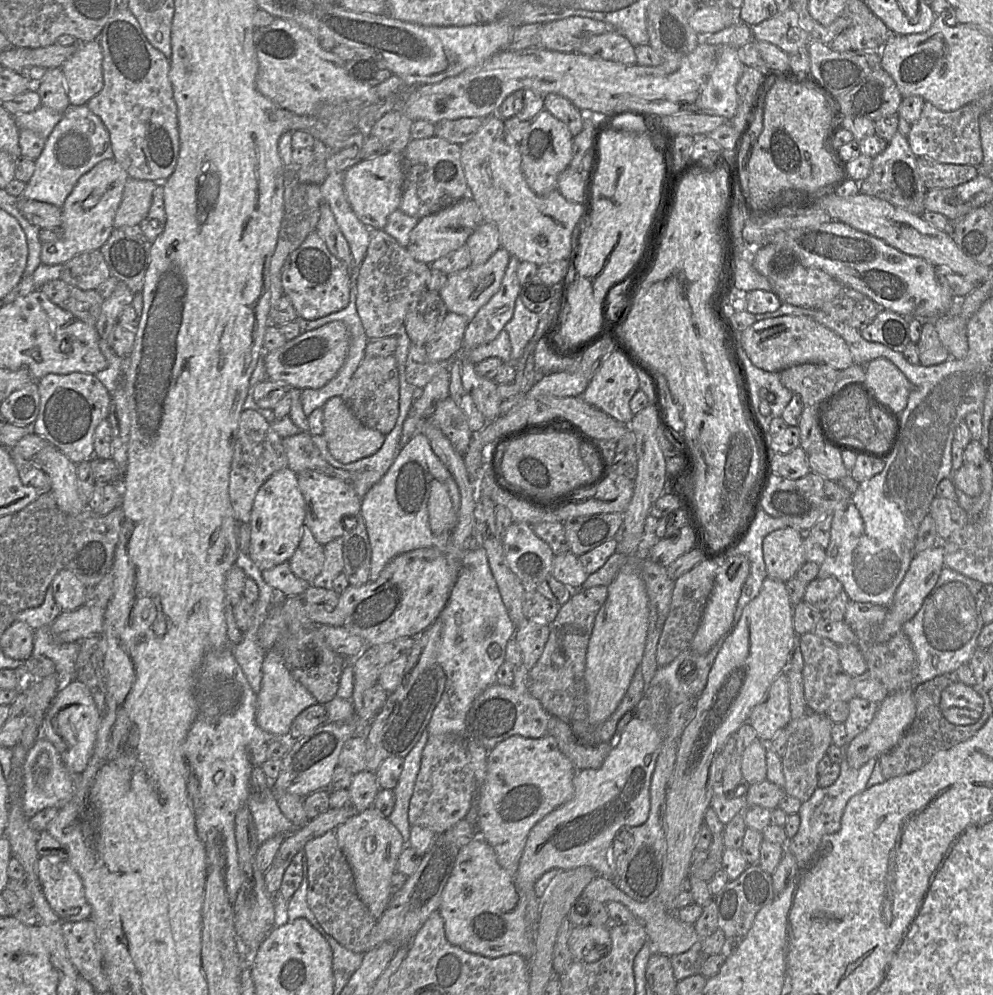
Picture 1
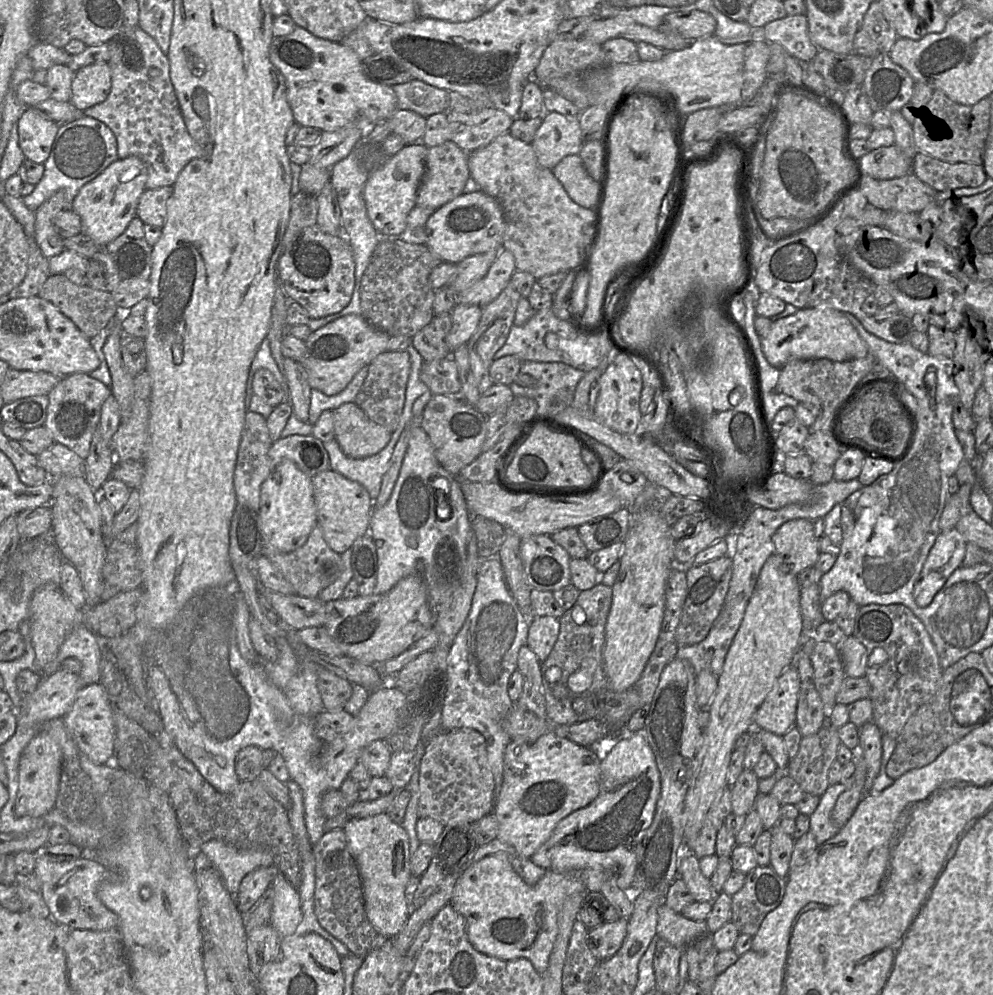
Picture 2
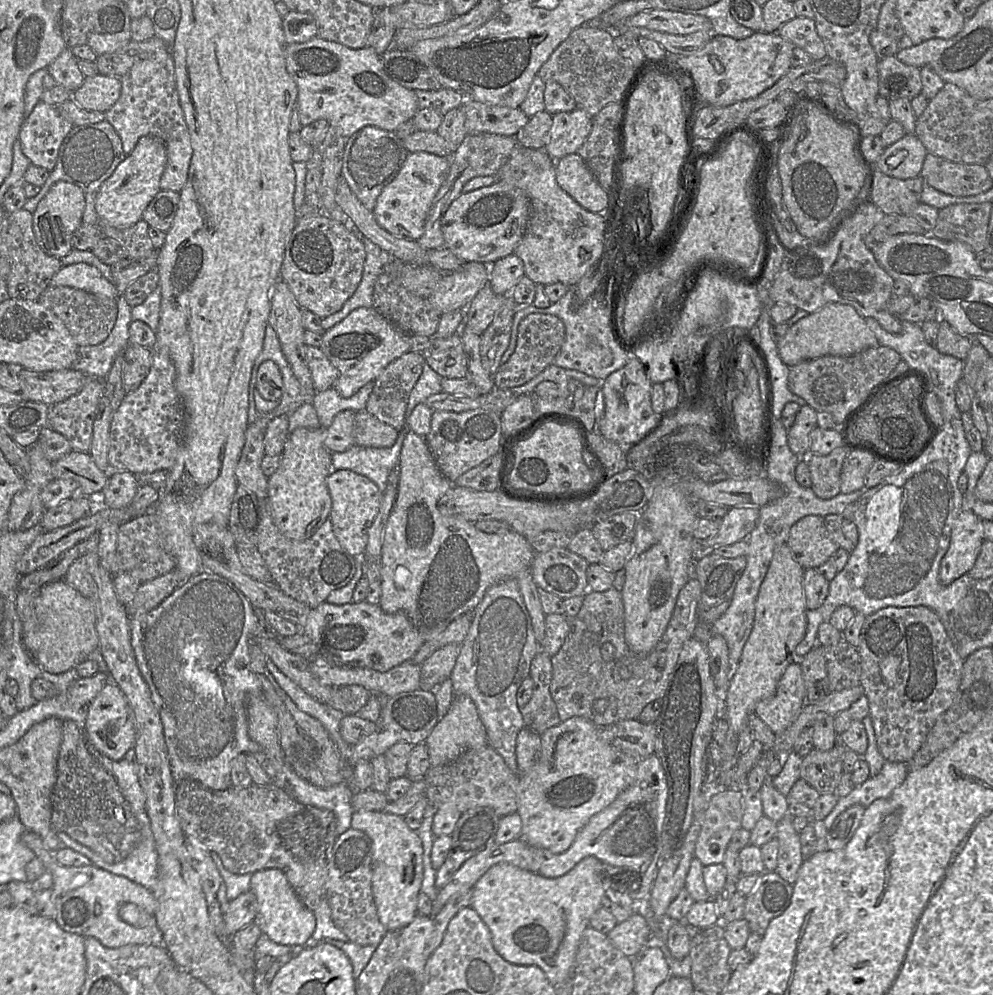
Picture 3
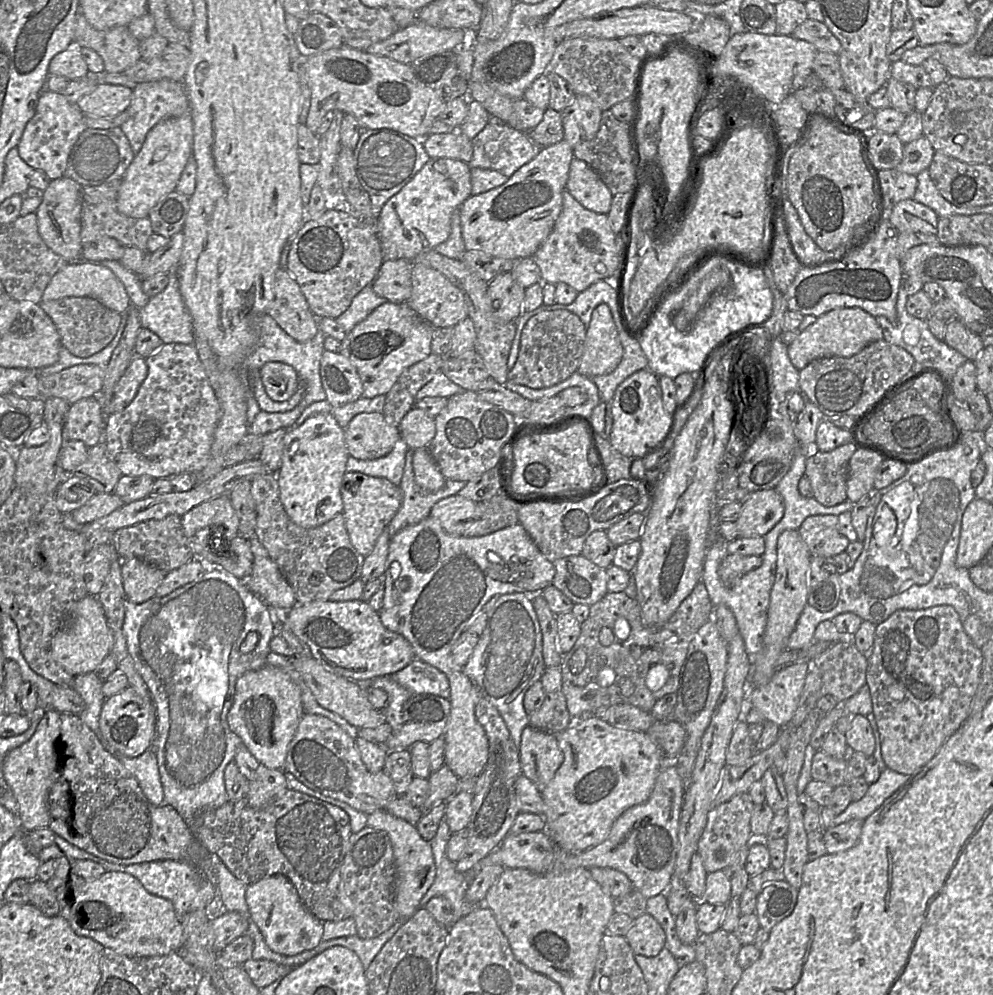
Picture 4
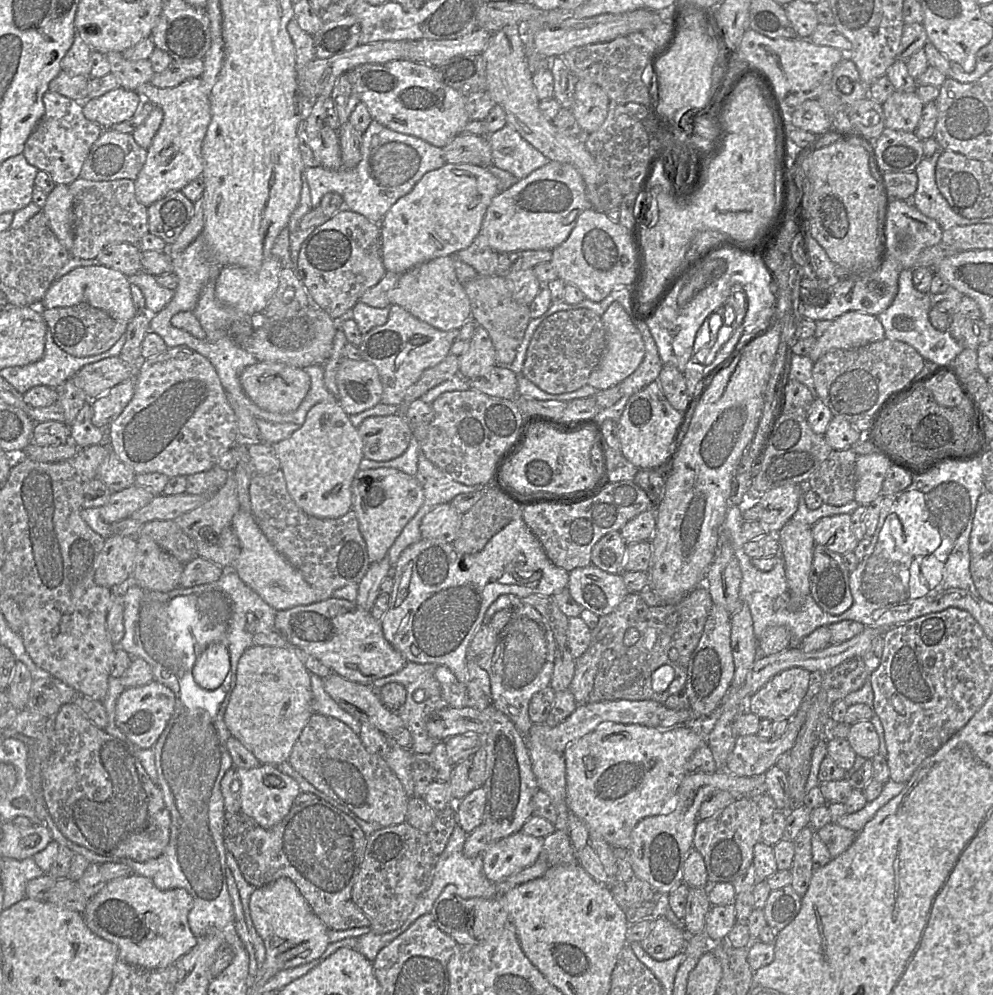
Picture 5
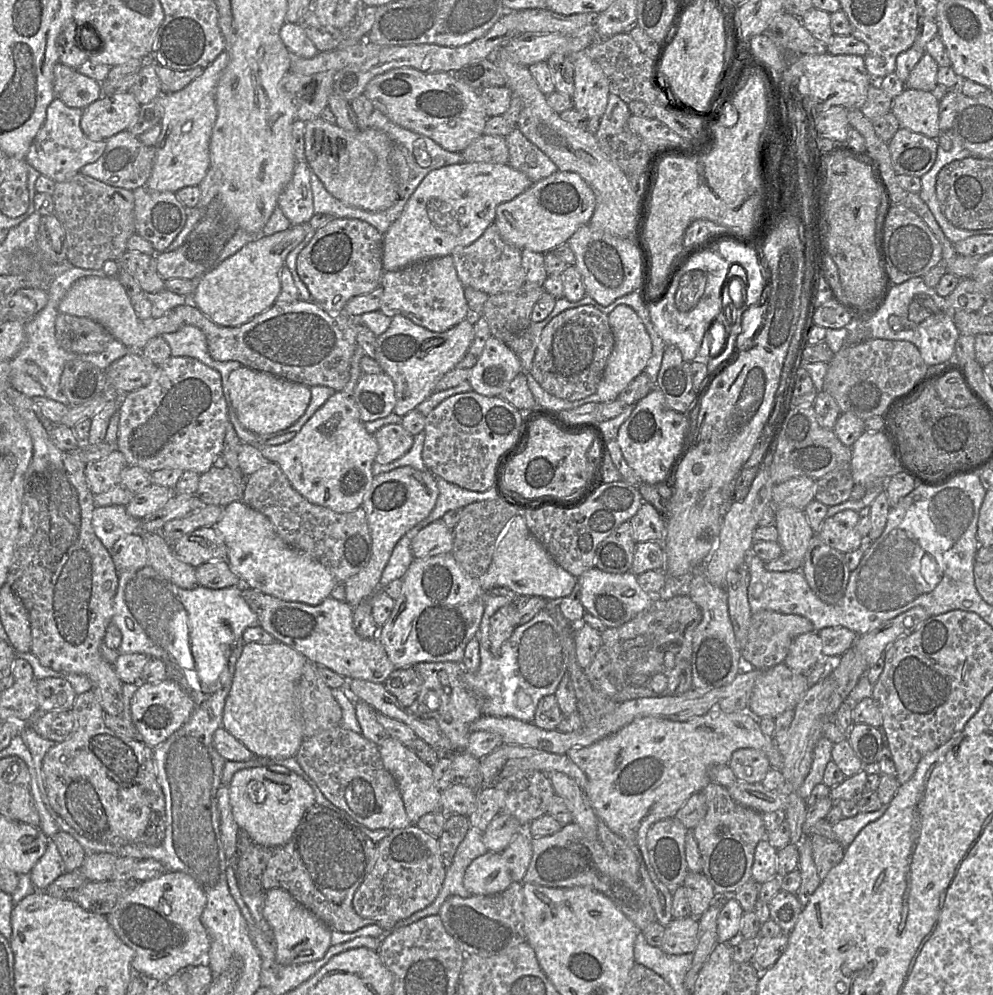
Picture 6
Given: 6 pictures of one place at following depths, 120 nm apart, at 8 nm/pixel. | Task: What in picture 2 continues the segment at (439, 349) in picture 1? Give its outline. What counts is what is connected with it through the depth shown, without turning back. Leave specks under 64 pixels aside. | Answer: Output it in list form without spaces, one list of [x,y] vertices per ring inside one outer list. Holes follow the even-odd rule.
[[[457,304],[451,311],[452,327],[446,337],[451,351],[454,351],[474,334],[481,318],[482,308],[477,305]]]

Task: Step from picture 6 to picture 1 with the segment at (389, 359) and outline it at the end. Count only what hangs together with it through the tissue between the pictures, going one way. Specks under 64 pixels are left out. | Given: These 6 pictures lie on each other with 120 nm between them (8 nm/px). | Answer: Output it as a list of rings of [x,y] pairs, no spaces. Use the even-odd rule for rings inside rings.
[[[341,321],[327,323],[317,329],[288,340],[282,347],[265,352],[267,380],[281,383],[287,388],[319,389],[327,384],[342,367],[348,353],[350,336]]]

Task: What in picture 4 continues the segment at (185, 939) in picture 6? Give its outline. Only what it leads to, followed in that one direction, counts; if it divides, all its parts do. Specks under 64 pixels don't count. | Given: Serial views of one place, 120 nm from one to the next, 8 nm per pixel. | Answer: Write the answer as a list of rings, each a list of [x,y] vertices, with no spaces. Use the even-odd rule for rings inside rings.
[[[106,872],[97,879],[84,880],[76,900],[63,916],[79,934],[127,957],[167,955],[178,952],[183,945],[183,928],[172,903],[149,893],[125,872]]]

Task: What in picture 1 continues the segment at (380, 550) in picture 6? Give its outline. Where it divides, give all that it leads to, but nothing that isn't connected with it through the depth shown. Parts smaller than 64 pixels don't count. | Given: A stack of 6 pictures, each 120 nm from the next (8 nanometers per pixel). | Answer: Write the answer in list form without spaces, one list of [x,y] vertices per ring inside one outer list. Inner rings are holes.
[[[303,470],[296,474],[305,501],[305,527],[309,528],[322,546],[341,538],[344,534],[343,519],[347,516],[361,515],[362,498],[350,483],[312,470]]]

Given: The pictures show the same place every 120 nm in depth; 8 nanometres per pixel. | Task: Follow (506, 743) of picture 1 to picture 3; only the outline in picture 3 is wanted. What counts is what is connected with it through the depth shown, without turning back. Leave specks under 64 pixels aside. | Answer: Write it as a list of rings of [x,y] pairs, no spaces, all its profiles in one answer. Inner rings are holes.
[[[583,717],[561,721],[540,733],[541,755],[536,765],[526,773],[519,773],[517,814],[522,821],[521,839],[529,846],[553,853],[566,851],[579,830],[596,813],[603,810],[636,780],[637,764],[641,759],[615,749],[600,737],[600,726]]]

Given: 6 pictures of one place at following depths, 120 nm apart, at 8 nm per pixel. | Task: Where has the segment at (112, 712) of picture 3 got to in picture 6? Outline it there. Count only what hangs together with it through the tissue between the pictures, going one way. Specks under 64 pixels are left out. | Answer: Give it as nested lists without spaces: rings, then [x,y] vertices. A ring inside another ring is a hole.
[[[166,679],[157,683],[144,683],[134,693],[131,703],[131,719],[142,741],[155,749],[176,732],[191,716],[195,703],[190,694],[178,683]]]

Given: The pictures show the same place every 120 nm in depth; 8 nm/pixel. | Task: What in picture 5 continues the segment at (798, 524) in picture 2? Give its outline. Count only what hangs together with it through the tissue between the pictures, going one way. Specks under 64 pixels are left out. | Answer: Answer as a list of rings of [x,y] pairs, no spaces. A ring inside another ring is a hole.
[[[849,513],[820,518],[811,526],[811,533],[815,544],[838,554],[853,551],[859,542],[852,531]]]

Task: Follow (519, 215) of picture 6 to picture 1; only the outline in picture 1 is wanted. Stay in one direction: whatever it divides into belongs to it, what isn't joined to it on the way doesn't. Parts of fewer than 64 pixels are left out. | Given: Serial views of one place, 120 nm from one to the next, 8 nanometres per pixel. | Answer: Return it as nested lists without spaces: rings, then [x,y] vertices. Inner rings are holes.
[[[462,198],[455,204],[419,219],[410,233],[410,241],[406,247],[411,256],[422,263],[430,265],[435,260],[465,245],[476,227],[484,221],[475,201]]]

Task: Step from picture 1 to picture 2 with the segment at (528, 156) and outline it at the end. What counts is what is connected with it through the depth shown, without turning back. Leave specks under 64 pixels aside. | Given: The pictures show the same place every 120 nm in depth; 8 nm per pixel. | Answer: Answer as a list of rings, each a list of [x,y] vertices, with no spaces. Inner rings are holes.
[[[544,112],[543,122],[531,143],[541,166],[553,169],[565,156],[578,155],[583,146],[579,120],[569,120],[557,112]]]

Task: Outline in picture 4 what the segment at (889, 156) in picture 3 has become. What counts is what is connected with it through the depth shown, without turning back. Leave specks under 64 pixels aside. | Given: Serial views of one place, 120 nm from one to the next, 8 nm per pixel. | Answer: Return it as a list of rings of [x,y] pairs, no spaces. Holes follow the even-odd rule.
[[[922,135],[904,144],[902,160],[895,169],[917,176],[921,171],[929,168],[935,152],[929,140]]]

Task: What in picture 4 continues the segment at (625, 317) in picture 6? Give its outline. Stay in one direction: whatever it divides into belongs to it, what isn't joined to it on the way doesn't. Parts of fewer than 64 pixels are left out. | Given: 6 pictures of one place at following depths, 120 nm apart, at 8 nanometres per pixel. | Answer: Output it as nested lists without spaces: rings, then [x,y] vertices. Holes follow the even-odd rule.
[[[600,304],[592,312],[577,372],[589,378],[609,374],[622,356],[623,347],[610,308]]]

